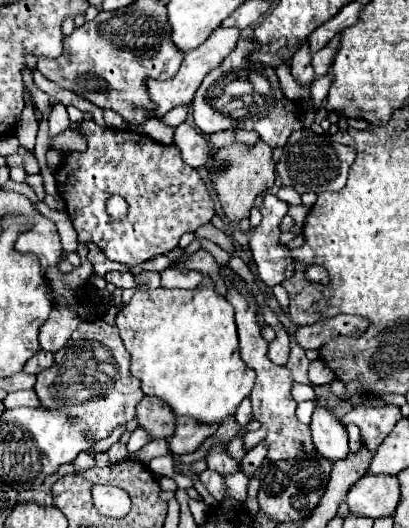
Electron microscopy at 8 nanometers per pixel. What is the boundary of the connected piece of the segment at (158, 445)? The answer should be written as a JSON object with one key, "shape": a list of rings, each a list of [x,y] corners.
{"shape":[[[159,438],[159,440],[153,440],[153,442],[149,442],[147,446],[143,446],[139,452],[135,452],[133,458],[135,458],[135,460],[141,460],[143,464],[147,464],[151,458],[155,458],[155,456],[165,456],[165,454],[169,454],[167,440]]]}

